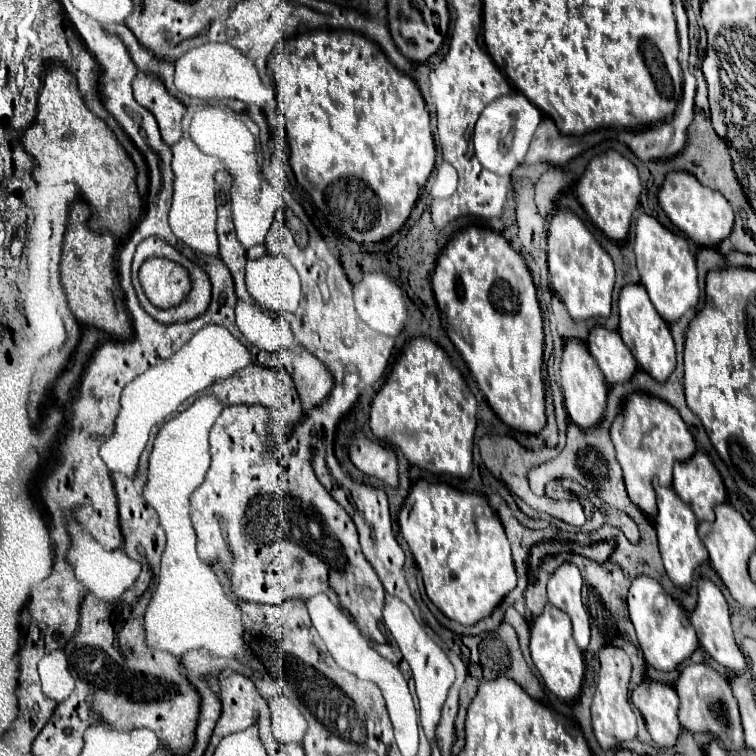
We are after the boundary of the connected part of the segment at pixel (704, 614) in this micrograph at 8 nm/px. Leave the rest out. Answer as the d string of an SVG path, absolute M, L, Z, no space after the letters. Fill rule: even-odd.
M700 578L698 580L698 604L696 608L690 612L690 624L694 626L700 646L722 666L730 668L730 670L742 670L746 666L746 658L742 654L742 650L738 648L738 644L734 642L734 634L732 634L732 626L730 626L730 612L728 612L728 604L724 594L720 592L720 588L710 580L710 578Z

